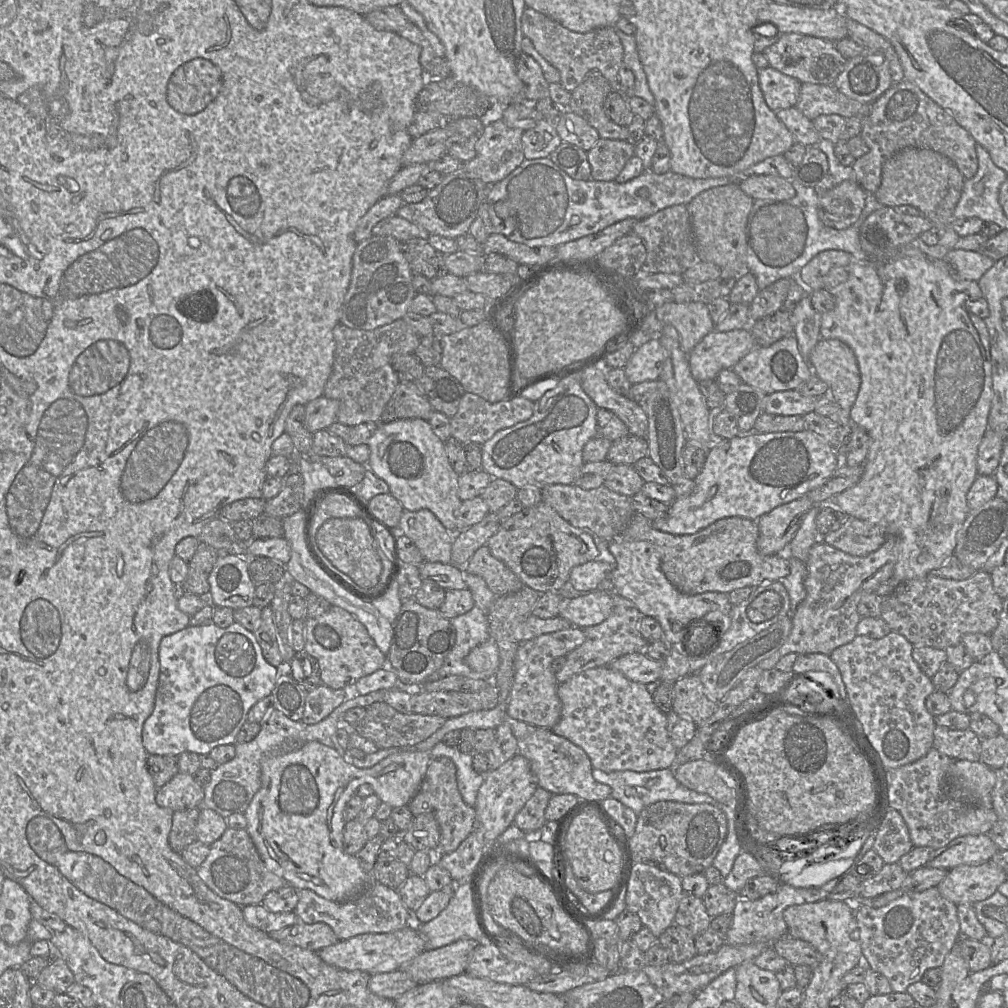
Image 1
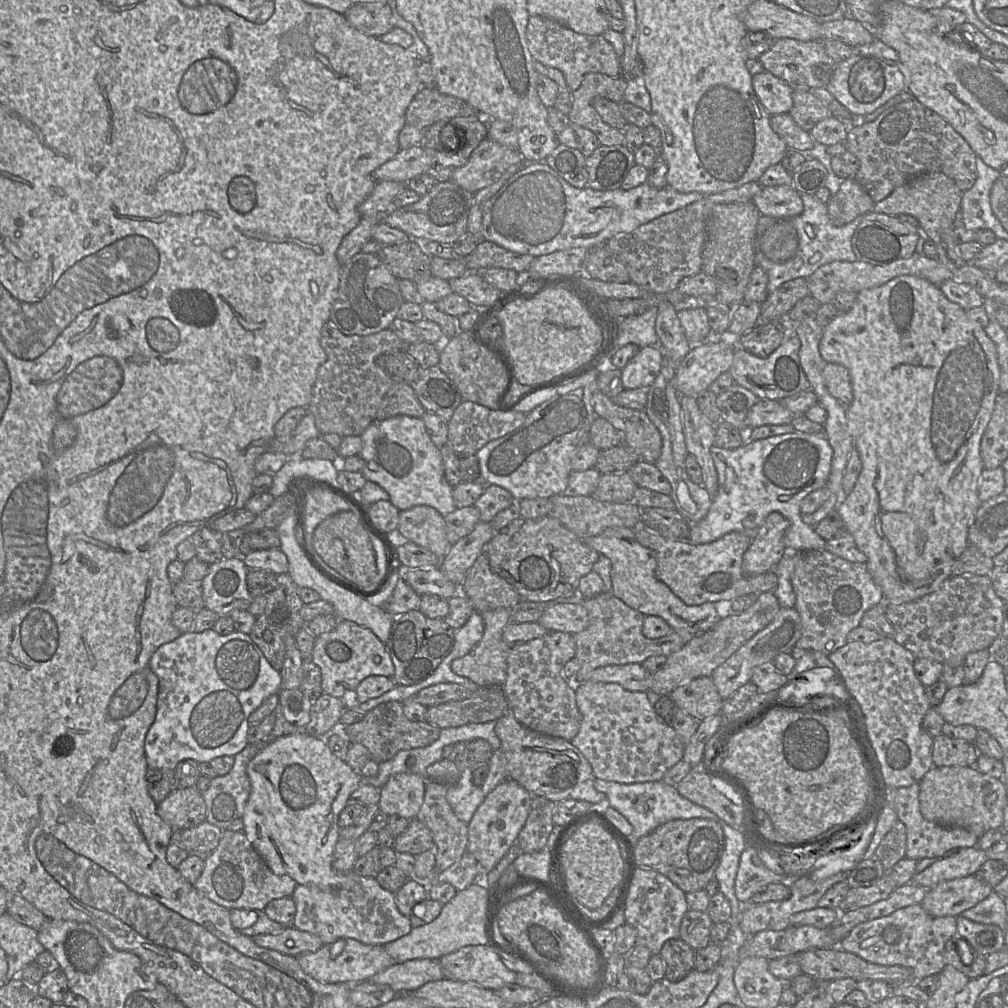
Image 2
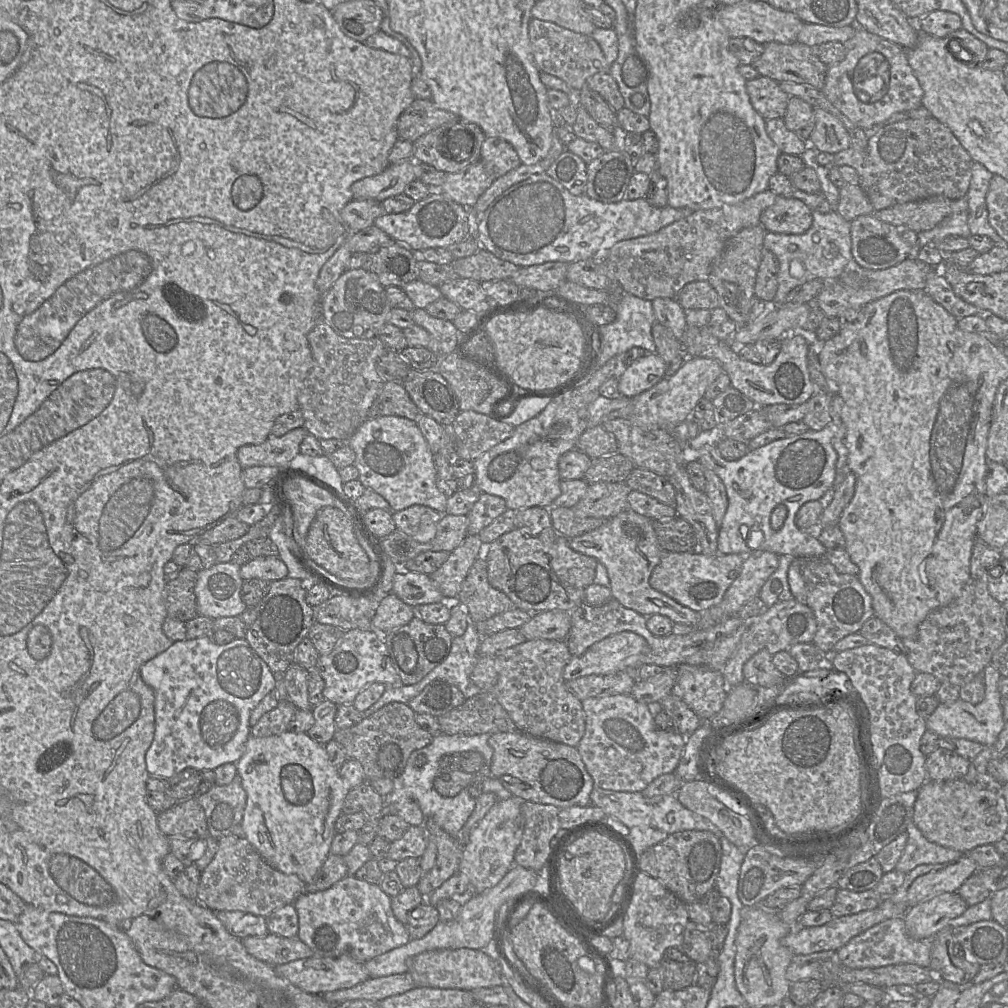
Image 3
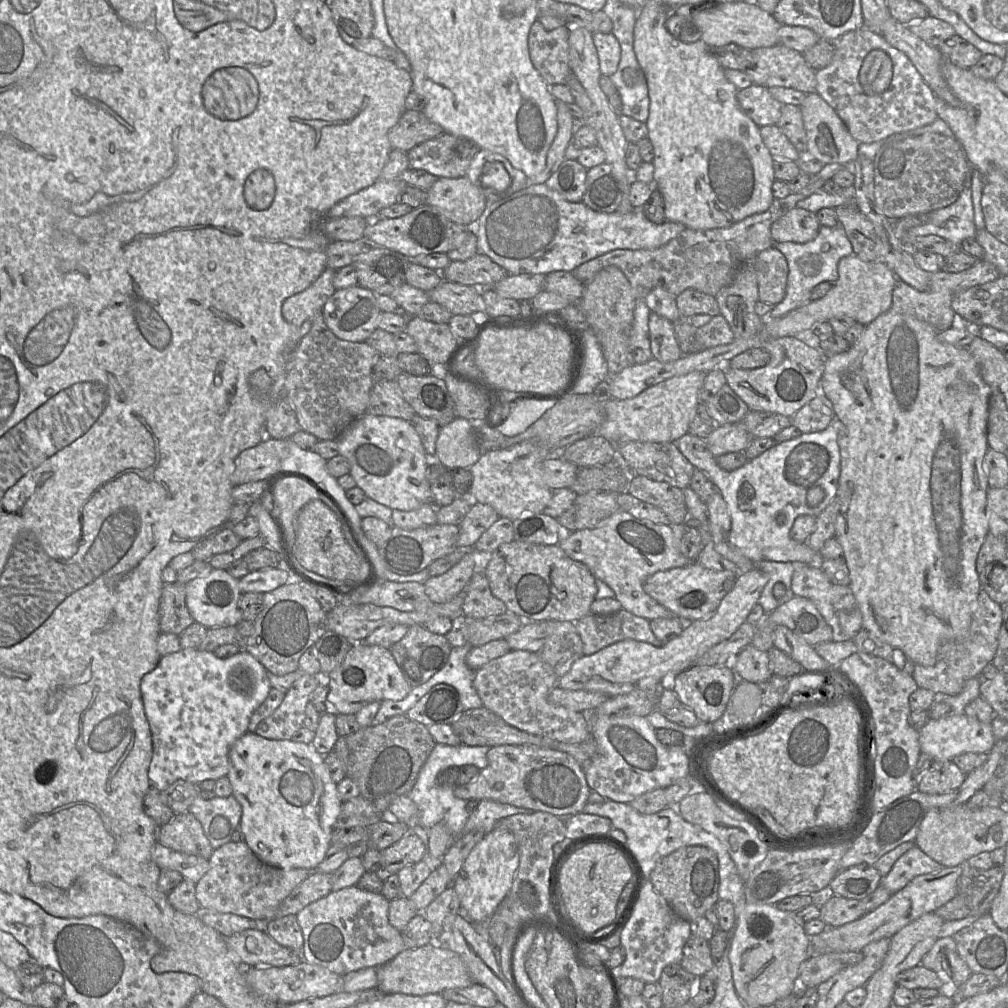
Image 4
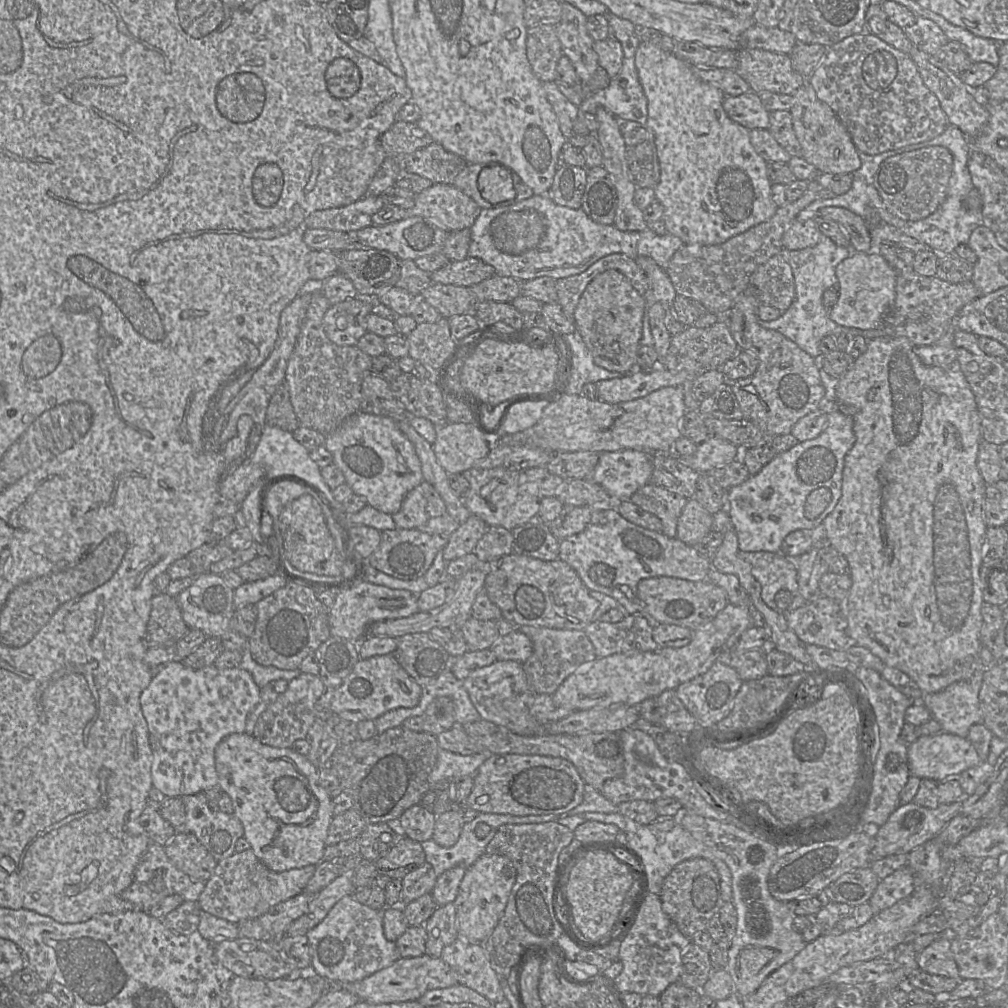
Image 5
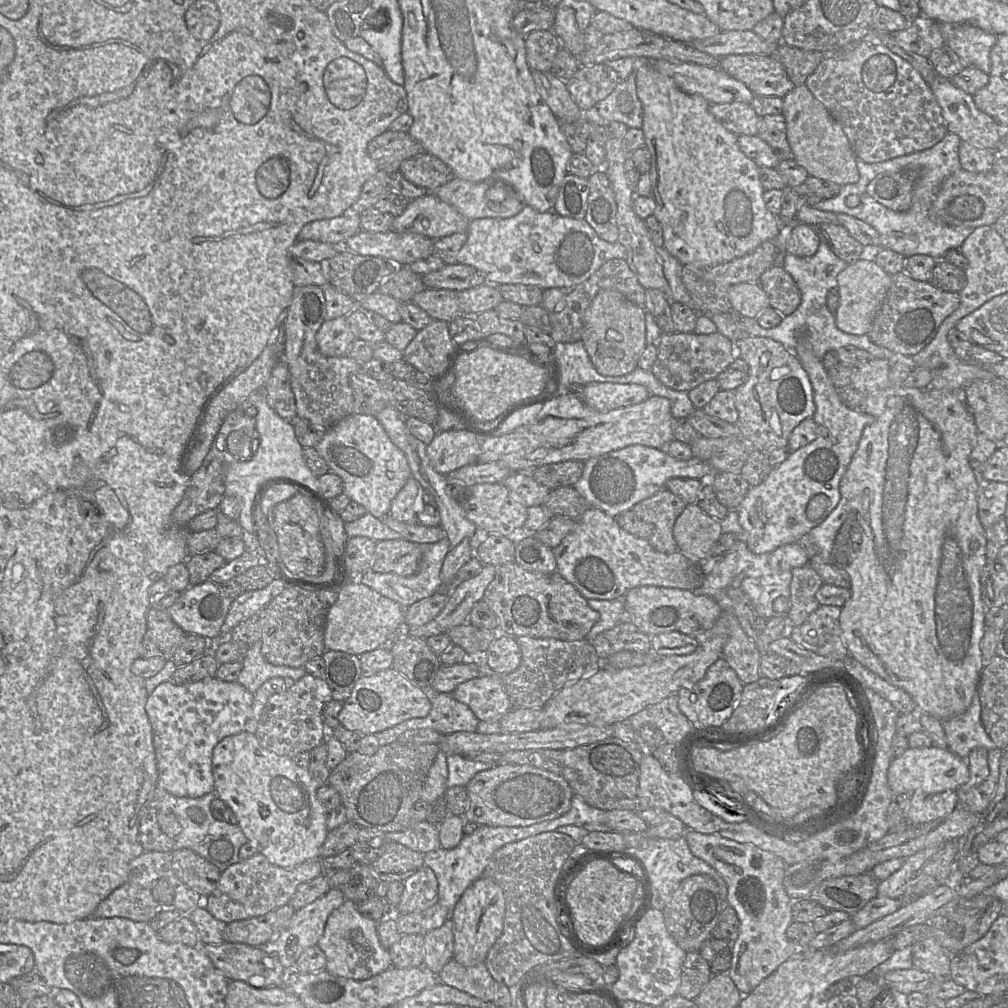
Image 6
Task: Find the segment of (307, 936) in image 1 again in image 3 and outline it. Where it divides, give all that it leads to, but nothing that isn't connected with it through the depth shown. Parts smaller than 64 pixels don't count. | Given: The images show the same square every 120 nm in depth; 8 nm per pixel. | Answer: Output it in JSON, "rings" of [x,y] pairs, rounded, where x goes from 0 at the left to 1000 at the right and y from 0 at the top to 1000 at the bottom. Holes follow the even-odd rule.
{"rings":[[[266,926],[260,930],[244,930],[239,934],[249,948],[271,959],[311,947],[296,929],[287,931]]]}

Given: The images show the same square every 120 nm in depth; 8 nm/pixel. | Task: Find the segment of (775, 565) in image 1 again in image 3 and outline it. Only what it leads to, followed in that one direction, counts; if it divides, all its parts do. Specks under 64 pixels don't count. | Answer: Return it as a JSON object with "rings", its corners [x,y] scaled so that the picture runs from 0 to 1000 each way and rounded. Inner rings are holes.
{"rings":[[[656,546],[656,555],[648,564],[645,581],[688,606],[701,606],[712,600],[722,583],[733,570],[737,554],[733,550],[699,551],[694,547],[666,548]]]}

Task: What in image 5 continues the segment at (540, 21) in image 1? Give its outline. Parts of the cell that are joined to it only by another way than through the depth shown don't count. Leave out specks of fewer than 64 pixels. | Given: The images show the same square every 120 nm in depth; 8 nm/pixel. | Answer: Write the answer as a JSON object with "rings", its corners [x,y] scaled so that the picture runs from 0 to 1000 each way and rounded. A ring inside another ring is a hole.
{"rings":[[[539,24],[523,29],[523,58],[537,81],[552,80],[552,66],[559,56],[551,26]]]}

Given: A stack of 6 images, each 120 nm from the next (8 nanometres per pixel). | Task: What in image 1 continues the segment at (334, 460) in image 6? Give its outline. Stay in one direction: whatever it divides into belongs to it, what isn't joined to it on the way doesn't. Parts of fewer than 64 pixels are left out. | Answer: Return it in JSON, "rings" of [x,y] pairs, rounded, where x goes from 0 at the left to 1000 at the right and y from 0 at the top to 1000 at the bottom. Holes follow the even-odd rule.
{"rings":[[[410,415],[392,417],[387,420],[376,419],[374,426],[365,437],[365,442],[367,453],[363,460],[364,463],[386,481],[387,489],[398,499],[402,506],[425,505],[433,511],[445,528],[453,528],[451,507],[458,498],[454,491],[455,471],[446,461],[441,446],[441,438],[430,429],[424,417]]]}

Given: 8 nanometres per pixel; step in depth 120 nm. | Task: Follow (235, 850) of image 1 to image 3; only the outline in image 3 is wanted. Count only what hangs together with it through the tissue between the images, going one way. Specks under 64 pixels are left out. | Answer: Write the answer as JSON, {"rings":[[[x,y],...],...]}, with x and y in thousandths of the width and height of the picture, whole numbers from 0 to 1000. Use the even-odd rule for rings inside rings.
{"rings":[[[228,827],[216,832],[211,852],[199,865],[194,893],[210,904],[240,904],[264,911],[281,899],[291,897],[300,886],[302,879],[303,876],[294,868],[285,868],[269,860],[244,831]]]}

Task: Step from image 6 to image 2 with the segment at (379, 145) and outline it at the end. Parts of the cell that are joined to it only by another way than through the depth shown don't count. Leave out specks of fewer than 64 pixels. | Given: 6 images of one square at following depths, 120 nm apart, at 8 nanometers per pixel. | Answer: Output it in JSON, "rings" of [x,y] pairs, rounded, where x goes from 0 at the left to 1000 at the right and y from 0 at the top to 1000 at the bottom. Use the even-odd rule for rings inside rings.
{"rings":[[[419,86],[406,103],[402,119],[404,124],[422,129],[436,120],[473,114],[474,110],[463,101],[439,93],[433,86]]]}

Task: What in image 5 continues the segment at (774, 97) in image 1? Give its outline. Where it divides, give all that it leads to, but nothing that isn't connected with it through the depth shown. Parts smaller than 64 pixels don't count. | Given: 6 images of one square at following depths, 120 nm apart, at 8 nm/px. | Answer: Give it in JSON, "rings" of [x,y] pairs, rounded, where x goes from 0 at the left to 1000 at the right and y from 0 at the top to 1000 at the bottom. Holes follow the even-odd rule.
{"rings":[[[748,90],[733,95],[720,95],[717,107],[725,119],[743,129],[763,127],[764,111]]]}

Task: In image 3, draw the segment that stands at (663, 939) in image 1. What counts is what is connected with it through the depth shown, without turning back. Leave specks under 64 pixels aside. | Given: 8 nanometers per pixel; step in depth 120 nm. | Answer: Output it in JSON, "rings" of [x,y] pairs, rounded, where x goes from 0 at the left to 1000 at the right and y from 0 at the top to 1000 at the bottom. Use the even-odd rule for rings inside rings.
{"rings":[[[664,940],[656,951],[658,979],[662,982],[678,982],[691,972],[691,955],[676,940]]]}

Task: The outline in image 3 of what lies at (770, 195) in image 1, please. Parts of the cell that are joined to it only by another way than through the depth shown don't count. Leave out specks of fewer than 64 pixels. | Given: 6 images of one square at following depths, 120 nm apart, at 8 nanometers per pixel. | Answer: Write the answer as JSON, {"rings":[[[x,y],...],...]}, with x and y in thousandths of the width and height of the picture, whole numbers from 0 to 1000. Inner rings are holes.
{"rings":[[[772,193],[768,202],[756,210],[754,222],[760,230],[797,232],[806,223],[806,209],[798,200],[785,193]]]}

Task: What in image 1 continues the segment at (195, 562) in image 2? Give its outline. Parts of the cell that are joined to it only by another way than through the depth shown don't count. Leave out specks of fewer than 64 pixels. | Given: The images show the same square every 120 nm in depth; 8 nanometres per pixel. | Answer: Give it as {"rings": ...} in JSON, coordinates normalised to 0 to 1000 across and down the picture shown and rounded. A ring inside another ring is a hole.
{"rings":[[[197,538],[188,557],[187,569],[183,577],[176,581],[180,588],[188,588],[205,593],[208,586],[206,571],[217,553],[217,548],[209,542]]]}

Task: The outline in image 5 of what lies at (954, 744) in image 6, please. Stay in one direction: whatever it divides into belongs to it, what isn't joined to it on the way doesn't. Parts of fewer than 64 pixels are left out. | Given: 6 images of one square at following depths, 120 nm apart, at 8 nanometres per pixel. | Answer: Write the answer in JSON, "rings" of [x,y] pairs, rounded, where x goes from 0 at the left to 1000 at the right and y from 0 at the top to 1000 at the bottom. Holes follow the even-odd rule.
{"rings":[[[977,663],[969,664],[959,675],[944,678],[933,687],[917,688],[913,694],[934,720],[935,725],[958,732],[964,719],[975,717],[975,708],[971,698],[971,686]]]}

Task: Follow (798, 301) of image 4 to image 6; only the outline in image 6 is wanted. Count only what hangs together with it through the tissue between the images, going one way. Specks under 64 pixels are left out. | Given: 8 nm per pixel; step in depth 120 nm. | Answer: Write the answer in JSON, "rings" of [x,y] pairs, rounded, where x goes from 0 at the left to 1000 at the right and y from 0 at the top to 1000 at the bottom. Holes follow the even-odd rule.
{"rings":[[[813,239],[811,250],[804,255],[792,255],[780,251],[777,257],[777,265],[786,274],[795,290],[795,301],[792,306],[787,311],[779,313],[772,323],[763,326],[755,324],[749,315],[742,315],[732,311],[727,311],[727,314],[731,317],[731,323],[741,331],[741,334],[765,335],[788,350],[791,343],[792,330],[795,327],[802,327],[807,350],[813,357],[823,347],[831,347],[836,343],[844,342],[861,348],[867,355],[883,358],[888,352],[886,348],[866,340],[860,331],[847,332],[834,328],[829,323],[828,313],[821,307],[821,290],[823,287],[831,285],[831,272],[841,263],[840,260],[828,253],[819,239]]]}

